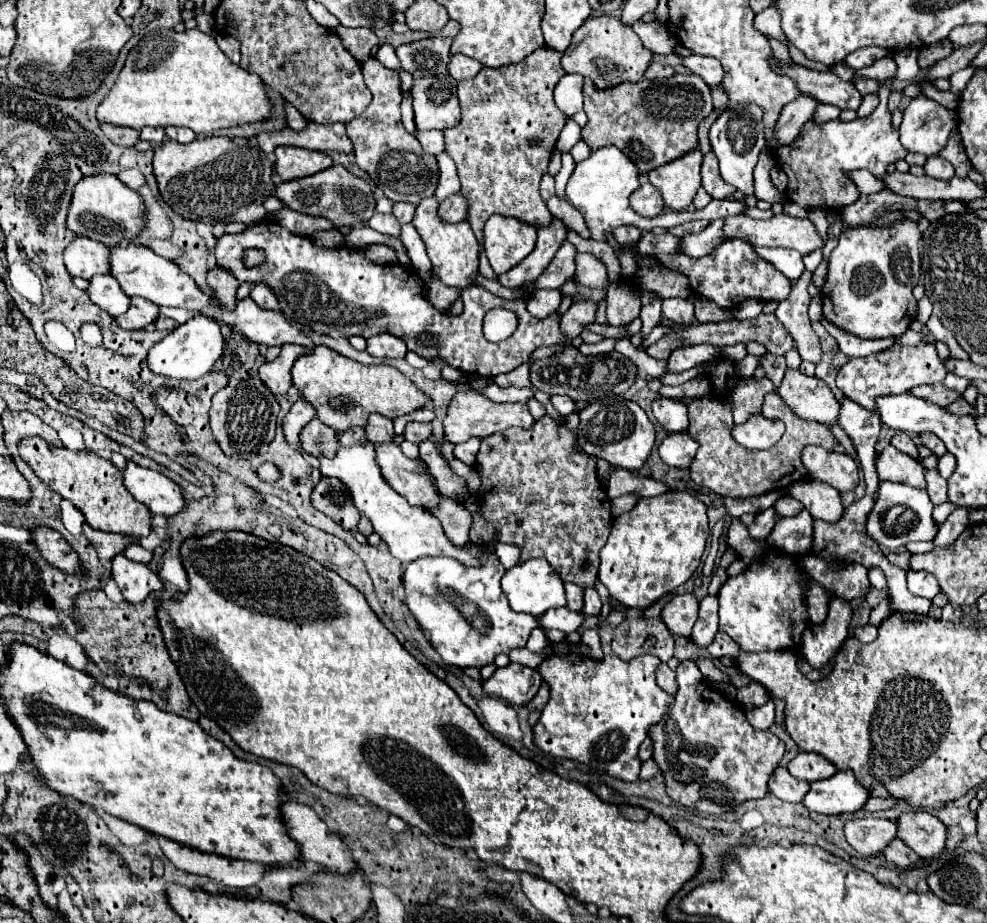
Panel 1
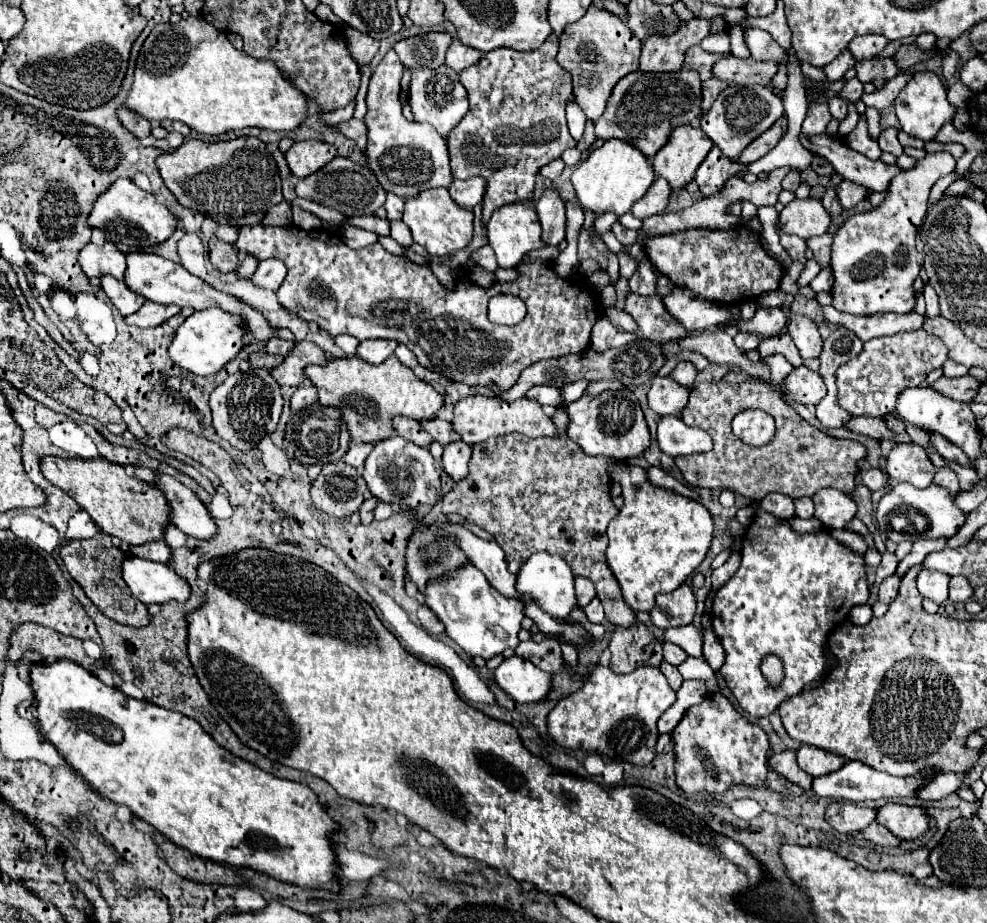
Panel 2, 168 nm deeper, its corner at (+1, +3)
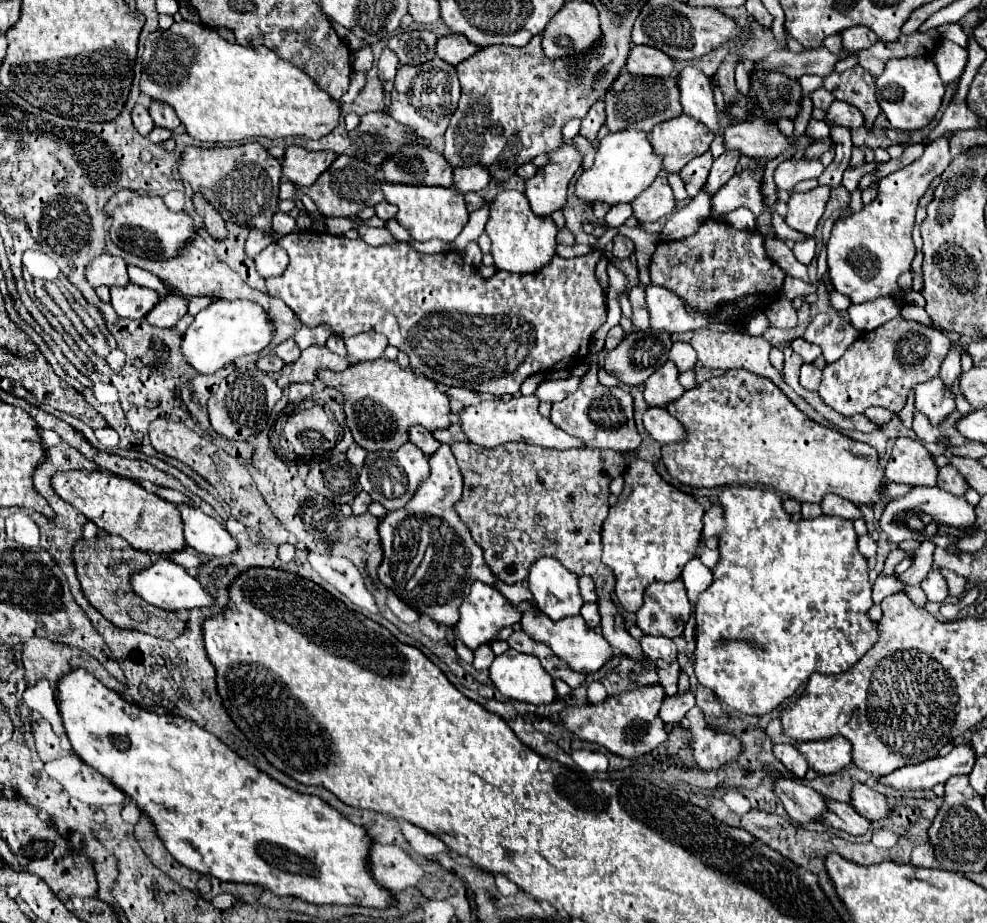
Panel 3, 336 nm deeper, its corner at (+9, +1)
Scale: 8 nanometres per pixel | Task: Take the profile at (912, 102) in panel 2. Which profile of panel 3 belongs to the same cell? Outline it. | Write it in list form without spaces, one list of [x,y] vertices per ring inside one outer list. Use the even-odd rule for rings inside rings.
[[[891,58],[883,74],[875,80],[877,102],[895,130],[921,130],[939,112],[945,84],[939,78],[933,58]]]

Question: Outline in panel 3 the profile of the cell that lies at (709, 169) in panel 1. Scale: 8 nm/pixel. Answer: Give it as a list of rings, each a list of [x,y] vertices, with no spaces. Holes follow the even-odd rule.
[[[707,150],[705,154],[701,154],[701,156],[697,156],[695,160],[691,160],[691,162],[679,172],[679,176],[681,176],[681,180],[685,182],[685,188],[687,188],[687,192],[689,192],[691,198],[697,196],[697,194],[701,192],[701,188],[705,186],[707,174],[709,174],[709,170],[711,170],[711,164],[713,164],[713,156],[711,156],[711,152]]]

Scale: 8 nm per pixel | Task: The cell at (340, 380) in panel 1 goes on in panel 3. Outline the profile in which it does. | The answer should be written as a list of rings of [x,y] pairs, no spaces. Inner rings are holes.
[[[377,358],[373,362],[351,364],[343,372],[319,370],[319,380],[323,380],[327,386],[337,388],[345,396],[343,408],[347,416],[347,426],[355,442],[369,452],[397,450],[409,440],[407,434],[413,424],[421,424],[429,432],[449,428],[451,424],[449,396],[437,390],[435,382],[427,376],[417,374],[409,368],[403,370],[397,360]]]

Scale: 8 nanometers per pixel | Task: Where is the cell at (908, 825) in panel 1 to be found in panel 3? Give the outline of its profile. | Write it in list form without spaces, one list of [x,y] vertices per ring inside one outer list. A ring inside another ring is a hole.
[[[855,784],[851,790],[853,808],[867,820],[881,820],[891,814],[891,808],[883,794],[875,792],[867,784]]]

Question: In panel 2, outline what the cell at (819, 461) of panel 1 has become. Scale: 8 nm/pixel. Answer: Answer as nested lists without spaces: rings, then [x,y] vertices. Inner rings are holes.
[[[861,468],[857,482],[865,484],[869,490],[881,490],[887,484],[887,476],[879,468]]]

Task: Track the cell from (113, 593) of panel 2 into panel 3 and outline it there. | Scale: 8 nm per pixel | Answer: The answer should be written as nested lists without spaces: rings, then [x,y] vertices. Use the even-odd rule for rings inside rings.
[[[107,534],[95,536],[91,540],[79,540],[73,556],[77,576],[81,580],[81,588],[87,600],[115,626],[147,632],[163,640],[175,640],[179,634],[183,634],[183,630],[187,630],[187,616],[179,616],[177,612],[165,612],[157,606],[143,602],[143,598],[131,594],[131,574],[135,574],[135,570],[143,570],[143,566],[151,566],[153,562],[147,552],[139,552],[133,546],[129,546],[123,538]]]

